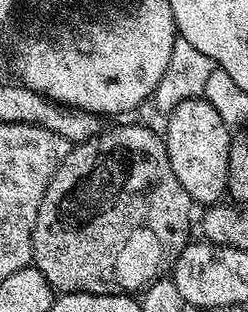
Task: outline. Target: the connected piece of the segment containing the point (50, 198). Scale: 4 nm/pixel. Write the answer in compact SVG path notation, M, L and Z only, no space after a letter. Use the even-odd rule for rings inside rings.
M120 124L113 132L105 131L103 134L94 137L92 140L83 140L80 144L69 147L62 166L50 178L50 186L46 186L46 194L42 198L42 206L38 206L38 218L34 222L32 231L32 264L50 282L50 286L57 293L67 294L69 292L94 292L97 294L107 293L109 290L119 290L124 294L135 293L143 290L157 277L164 278L171 273L176 259L182 254L182 250L190 242L188 236L194 232L194 220L192 224L192 211L194 205L190 194L182 190L182 182L178 182L174 174L174 166L170 166L170 158L166 154L164 137L159 131L152 128L143 128L140 124Z

